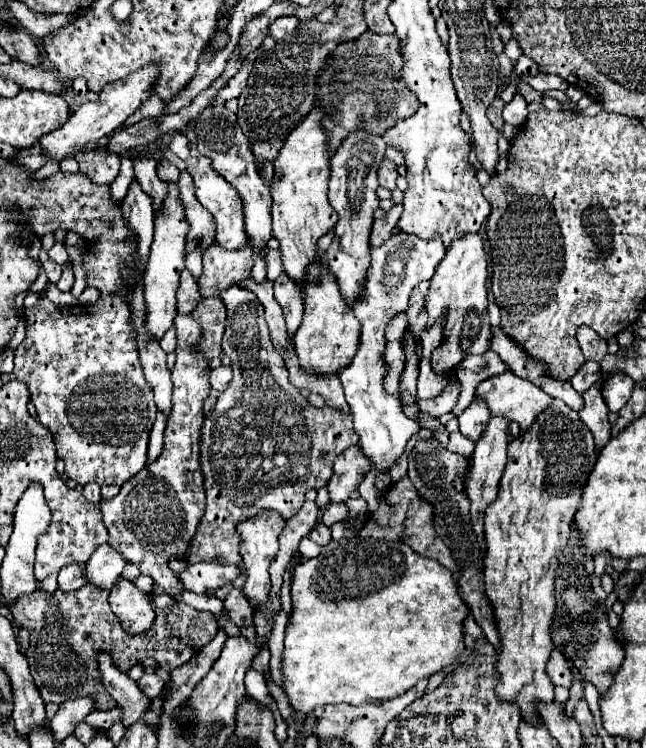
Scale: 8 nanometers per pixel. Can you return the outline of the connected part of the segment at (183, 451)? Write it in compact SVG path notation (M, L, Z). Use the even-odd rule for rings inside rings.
M185 314L175 316L175 328L177 328L177 362L173 370L173 410L167 420L165 428L165 446L161 456L149 466L143 468L133 480L127 480L121 486L121 492L111 500L101 500L99 508L103 512L103 524L109 532L109 544L119 550L127 562L141 568L143 574L151 576L155 580L155 592L153 594L177 594L181 592L181 584L177 584L173 570L167 566L169 558L183 556L191 544L191 538L195 534L195 528L205 512L205 488L203 488L203 472L199 464L199 430L203 424L203 400L211 392L209 384L209 364L201 352L197 352L197 340L201 340L201 328L197 328L197 322Z

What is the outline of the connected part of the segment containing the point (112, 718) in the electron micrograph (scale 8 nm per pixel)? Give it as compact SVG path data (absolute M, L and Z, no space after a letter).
M115 706L113 710L109 710L109 712L97 712L97 710L93 710L87 718L85 718L85 722L89 724L89 726L93 726L93 728L99 728L99 730L107 730L107 728L111 728L117 720L121 720L121 708L119 706Z

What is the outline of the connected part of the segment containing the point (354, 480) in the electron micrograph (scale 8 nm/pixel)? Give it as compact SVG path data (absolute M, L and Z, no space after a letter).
M359 446L345 450L335 460L335 474L327 484L329 500L333 502L345 502L351 498L351 494L357 490L359 482L363 480L363 474L369 472L369 462L365 460L365 454Z

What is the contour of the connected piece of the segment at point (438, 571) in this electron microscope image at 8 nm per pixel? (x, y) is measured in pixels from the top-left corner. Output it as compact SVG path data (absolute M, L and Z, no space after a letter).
M341 538L341 540L331 540L327 546L321 548L317 558L303 560L291 580L291 614L289 622L285 628L285 648L281 656L281 682L283 682L283 692L289 698L289 706L295 712L301 714L311 714L317 706L327 706L327 704L367 704L367 702L381 702L381 700L391 700L407 692L417 680L429 678L431 674L443 670L445 666L453 664L453 660L461 654L463 650L463 620L469 614L469 608L465 608L463 598L459 596L459 588L453 582L453 576L447 568L437 564L437 560L429 560L425 556L417 556L407 544L403 542L387 542L387 540L371 540L371 538Z

